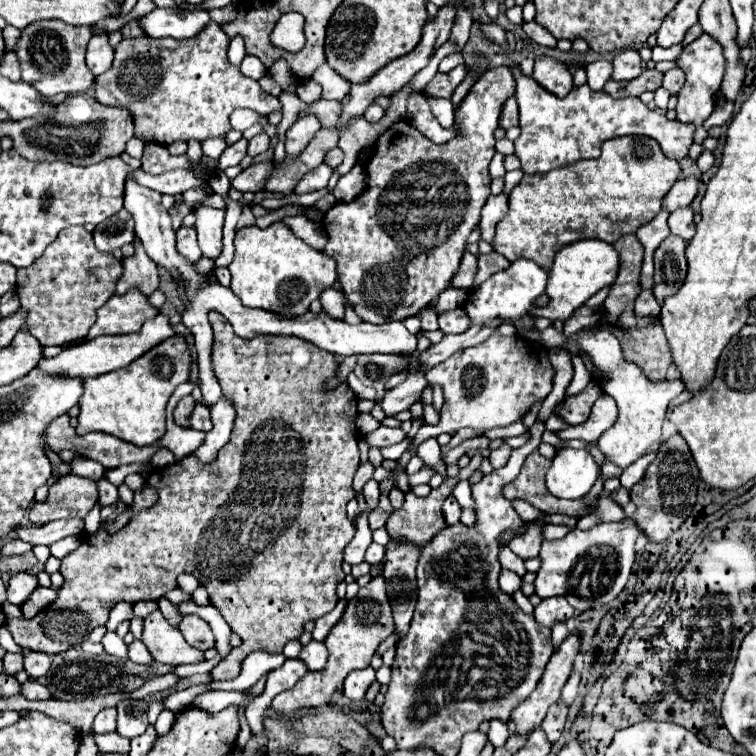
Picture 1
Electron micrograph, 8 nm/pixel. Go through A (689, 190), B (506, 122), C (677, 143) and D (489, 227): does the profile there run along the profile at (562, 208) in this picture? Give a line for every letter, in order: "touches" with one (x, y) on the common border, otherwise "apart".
A: touches (668, 191)
B: apart
C: touches (600, 152)
D: touches (501, 219)

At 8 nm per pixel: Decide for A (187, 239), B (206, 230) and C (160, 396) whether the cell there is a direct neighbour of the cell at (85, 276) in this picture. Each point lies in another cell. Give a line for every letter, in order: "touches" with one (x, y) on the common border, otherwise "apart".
A: apart
B: apart
C: apart

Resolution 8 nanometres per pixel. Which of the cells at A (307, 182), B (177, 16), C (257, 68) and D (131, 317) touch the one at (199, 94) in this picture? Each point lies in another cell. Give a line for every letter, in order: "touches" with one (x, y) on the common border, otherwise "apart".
A: apart
B: touches (178, 39)
C: touches (246, 75)
D: apart

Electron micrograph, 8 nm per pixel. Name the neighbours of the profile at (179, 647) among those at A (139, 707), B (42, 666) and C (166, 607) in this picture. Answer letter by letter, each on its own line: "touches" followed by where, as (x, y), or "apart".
A: apart
B: apart
C: touches (166, 619)

